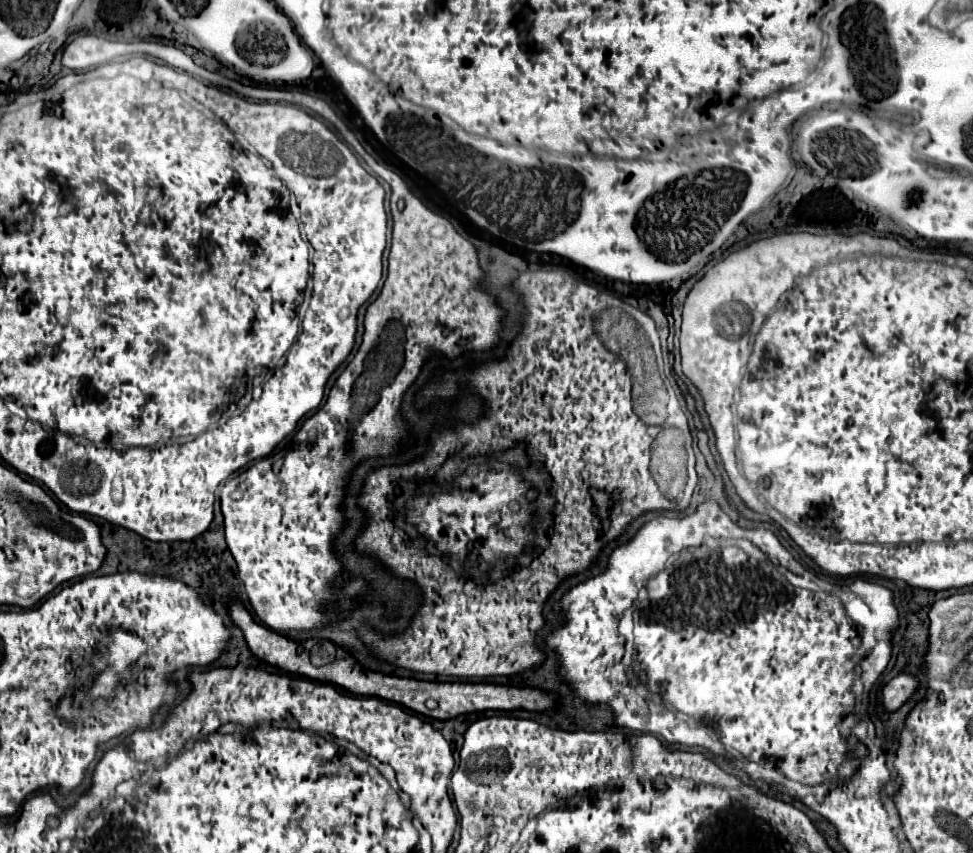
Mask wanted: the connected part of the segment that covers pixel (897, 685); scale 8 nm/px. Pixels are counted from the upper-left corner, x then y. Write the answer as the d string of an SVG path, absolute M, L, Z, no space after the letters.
M899 674L883 688L883 708L887 712L895 712L903 702L911 698L917 688L917 678L911 674Z

